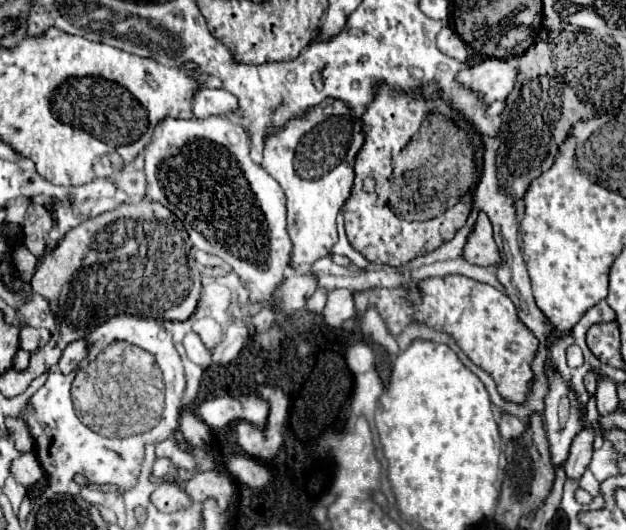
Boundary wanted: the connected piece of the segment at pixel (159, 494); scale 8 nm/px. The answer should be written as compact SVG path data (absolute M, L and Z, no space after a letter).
M161 482L151 494L151 502L159 512L177 512L191 506L189 494L177 482Z

